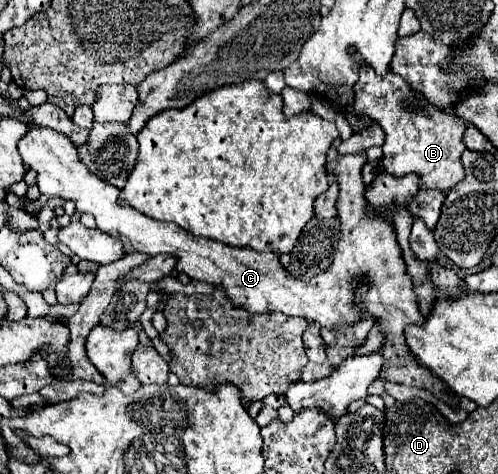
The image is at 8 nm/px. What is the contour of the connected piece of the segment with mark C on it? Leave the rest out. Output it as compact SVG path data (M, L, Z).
M30 125L28 133L18 141L18 151L24 163L28 163L36 171L36 183L42 195L74 201L76 211L80 215L92 213L92 217L96 219L96 227L100 231L120 233L132 243L136 251L148 255L168 253L178 257L178 271L188 273L192 279L222 285L232 297L234 305L244 307L252 313L282 311L292 317L312 319L322 327L338 329L342 325L356 321L356 317L360 315L356 313L358 309L354 285L362 275L368 275L370 291L362 299L362 309L382 323L382 329L386 331L386 343L380 347L380 351L390 361L390 365L386 365L386 369L380 373L380 379L400 381L404 385L416 385L428 391L442 393L442 381L436 379L428 369L420 367L410 357L404 343L404 327L410 323L420 325L424 323L424 317L418 311L416 295L412 291L412 283L408 279L400 247L396 243L394 227L386 221L366 217L364 181L360 175L362 165L366 163L364 153L340 155L336 161L326 165L326 169L336 175L336 181L340 185L340 197L336 207L342 221L342 237L338 241L334 263L328 267L328 271L312 277L310 281L298 281L282 267L276 253L258 253L254 249L240 249L212 239L192 237L192 233L184 233L184 229L180 229L178 225L144 217L144 213L132 209L130 205L124 205L124 201L120 201L120 189L100 181L94 173L90 173L78 157L78 147L54 129Z

